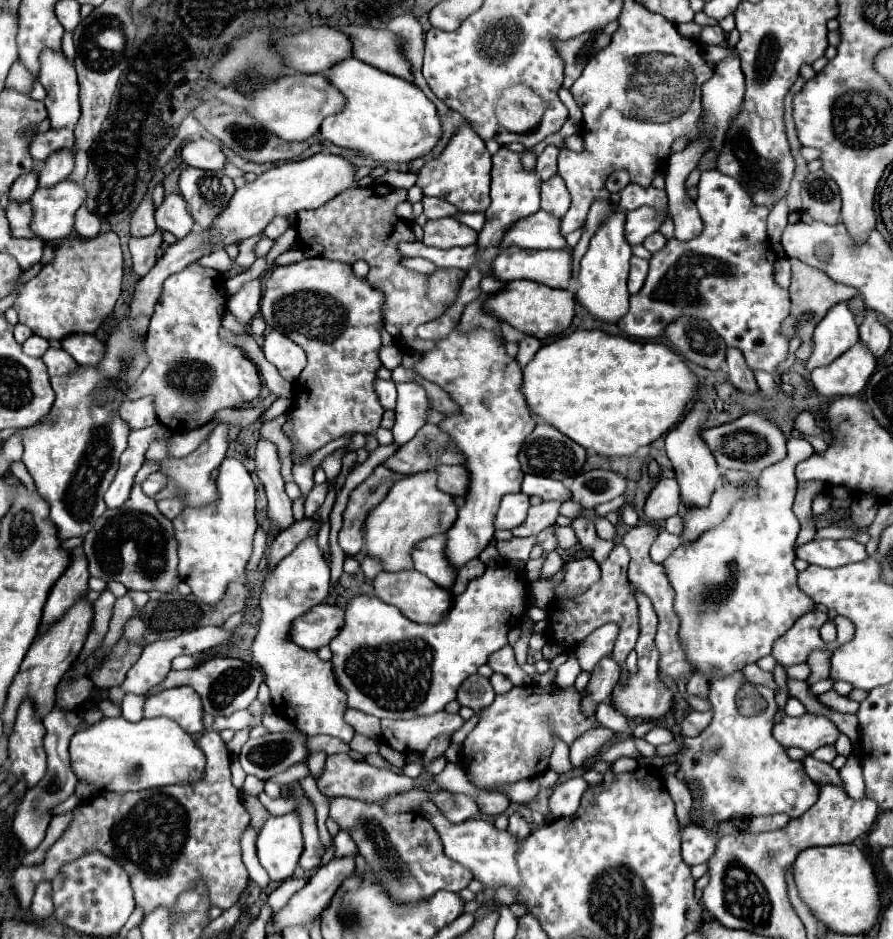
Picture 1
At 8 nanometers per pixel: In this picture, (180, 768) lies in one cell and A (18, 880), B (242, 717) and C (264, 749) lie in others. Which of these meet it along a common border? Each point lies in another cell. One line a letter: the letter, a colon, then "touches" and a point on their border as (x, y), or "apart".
A: touches (164, 785)
B: apart
C: apart

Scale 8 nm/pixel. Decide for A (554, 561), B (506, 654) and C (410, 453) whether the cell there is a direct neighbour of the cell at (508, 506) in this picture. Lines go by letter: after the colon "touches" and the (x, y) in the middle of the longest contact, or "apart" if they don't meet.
A: apart
B: apart
C: apart

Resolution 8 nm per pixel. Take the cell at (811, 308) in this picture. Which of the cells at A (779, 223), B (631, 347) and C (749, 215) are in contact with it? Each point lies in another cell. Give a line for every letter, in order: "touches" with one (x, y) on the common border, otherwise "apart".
A: apart
B: apart
C: touches (786, 316)

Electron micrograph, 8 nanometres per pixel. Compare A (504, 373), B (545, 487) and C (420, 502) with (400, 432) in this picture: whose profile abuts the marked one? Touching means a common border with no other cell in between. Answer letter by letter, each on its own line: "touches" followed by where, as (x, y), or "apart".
A: touches (404, 381)
B: apart
C: apart

